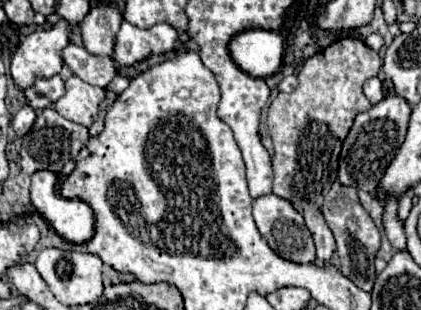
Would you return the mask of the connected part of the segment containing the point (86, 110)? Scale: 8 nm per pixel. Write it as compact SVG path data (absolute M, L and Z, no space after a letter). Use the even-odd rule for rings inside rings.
M70 76L64 84L66 84L66 94L54 104L56 112L76 124L90 126L98 116L98 106L104 100L106 90L94 88L82 82L78 76Z

